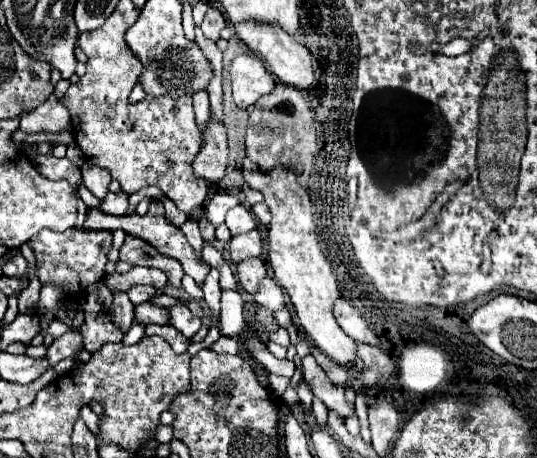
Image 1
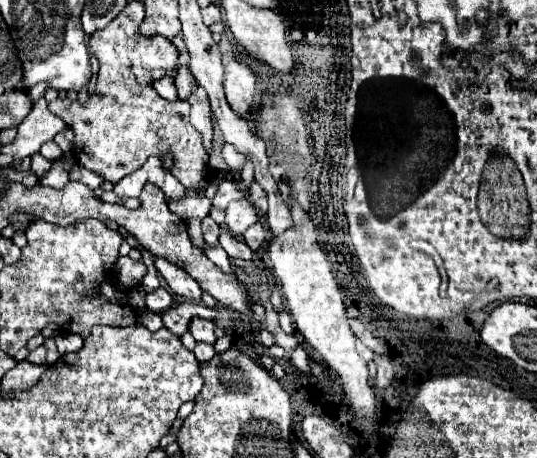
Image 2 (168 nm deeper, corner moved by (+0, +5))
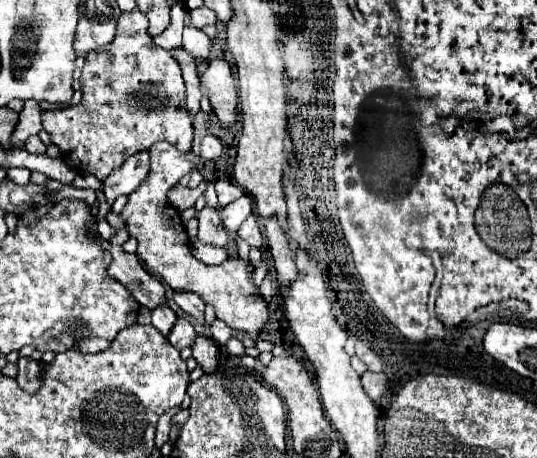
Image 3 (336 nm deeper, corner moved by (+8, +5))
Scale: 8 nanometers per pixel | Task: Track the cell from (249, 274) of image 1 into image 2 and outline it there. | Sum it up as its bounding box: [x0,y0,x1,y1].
[220,231,254,261]

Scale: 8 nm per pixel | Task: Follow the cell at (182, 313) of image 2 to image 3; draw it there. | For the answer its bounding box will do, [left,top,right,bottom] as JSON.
[168,319,196,351]

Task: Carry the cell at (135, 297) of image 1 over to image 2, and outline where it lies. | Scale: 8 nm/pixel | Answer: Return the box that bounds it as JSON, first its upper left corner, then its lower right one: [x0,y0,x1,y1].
[146,287,174,311]

